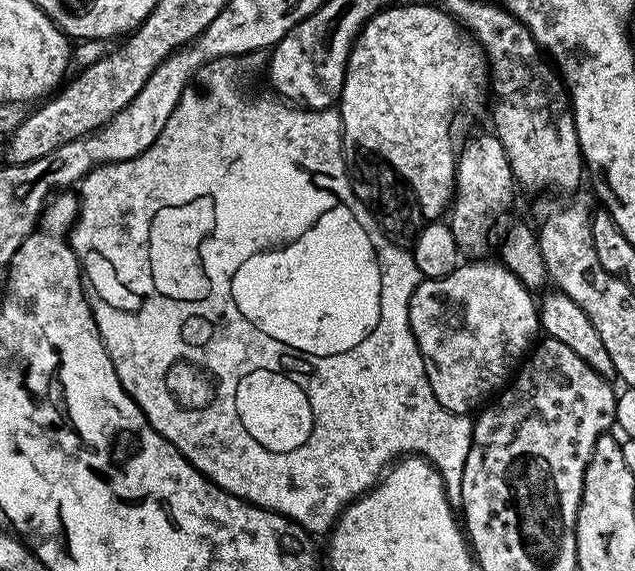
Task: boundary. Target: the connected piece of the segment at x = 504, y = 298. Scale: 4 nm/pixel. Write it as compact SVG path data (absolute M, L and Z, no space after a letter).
M463 261L439 279L424 278L409 301L411 332L423 354L429 385L441 406L458 415L471 415L507 386L509 376L532 350L531 341L541 329L532 292L502 262L485 262Z

